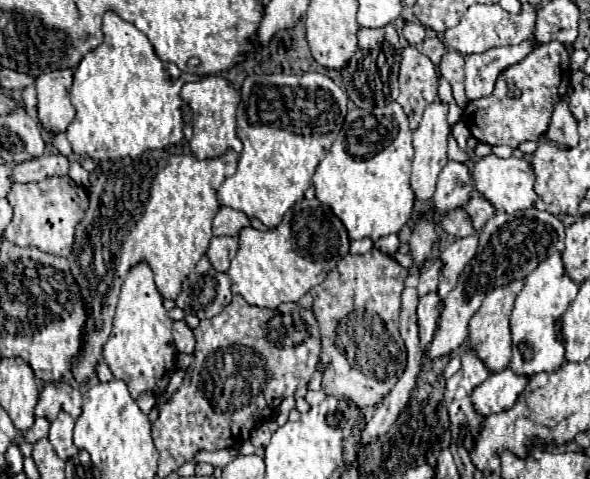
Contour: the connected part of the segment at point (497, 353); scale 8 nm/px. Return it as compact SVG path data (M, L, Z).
M513 280L509 286L495 288L487 292L481 308L469 322L469 346L475 350L475 354L483 360L483 364L489 368L489 372L497 374L505 370L511 362L511 330L509 330L509 316L513 310L515 296L523 288L523 280Z

